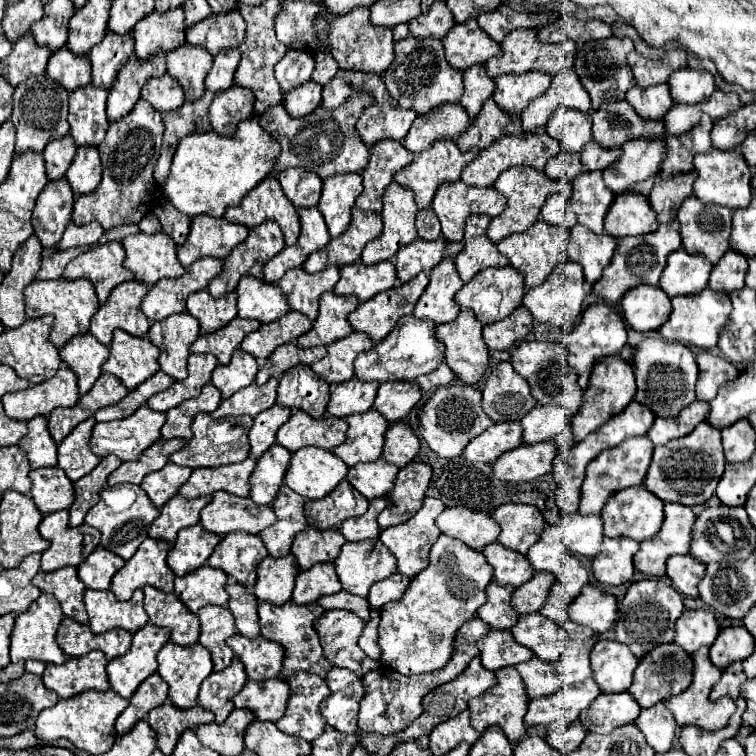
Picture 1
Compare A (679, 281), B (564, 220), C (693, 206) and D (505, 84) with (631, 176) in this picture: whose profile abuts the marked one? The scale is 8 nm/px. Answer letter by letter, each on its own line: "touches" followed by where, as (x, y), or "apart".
A: apart
B: touches (605, 184)
C: apart
D: apart

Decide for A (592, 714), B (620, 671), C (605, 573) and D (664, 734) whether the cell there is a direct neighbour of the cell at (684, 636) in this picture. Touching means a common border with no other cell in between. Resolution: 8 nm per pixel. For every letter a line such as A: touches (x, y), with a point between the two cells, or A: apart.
A: apart
B: apart
C: apart
D: apart

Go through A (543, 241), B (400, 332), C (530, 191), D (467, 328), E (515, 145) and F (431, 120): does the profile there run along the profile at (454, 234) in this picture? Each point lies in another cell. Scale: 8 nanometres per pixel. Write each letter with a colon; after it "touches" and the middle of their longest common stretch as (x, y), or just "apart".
A: apart
B: apart
C: touches (505, 201)
D: apart
E: touches (474, 185)
F: apart

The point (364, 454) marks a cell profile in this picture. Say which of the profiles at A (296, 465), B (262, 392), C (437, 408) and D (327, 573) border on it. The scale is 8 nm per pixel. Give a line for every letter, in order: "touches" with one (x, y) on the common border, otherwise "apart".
A: touches (340, 459)
B: apart
C: apart
D: apart

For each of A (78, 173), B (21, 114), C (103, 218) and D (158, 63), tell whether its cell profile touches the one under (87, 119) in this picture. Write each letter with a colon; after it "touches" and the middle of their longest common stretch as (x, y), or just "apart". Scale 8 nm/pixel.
A: touches (87, 145)
B: touches (67, 114)
C: touches (105, 134)
D: touches (105, 107)

